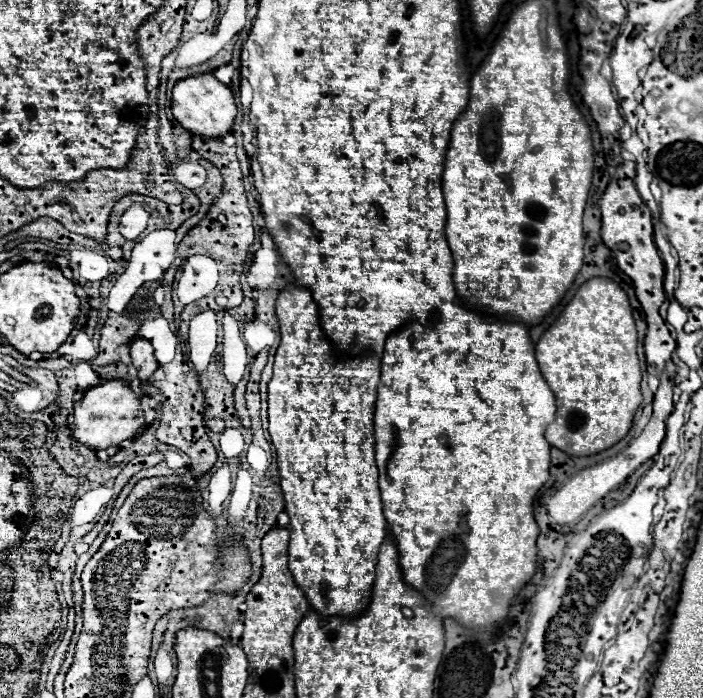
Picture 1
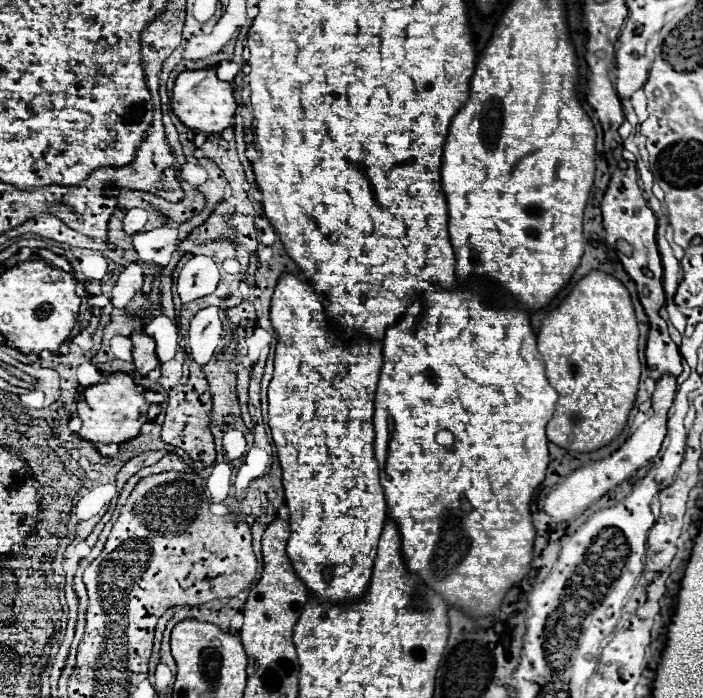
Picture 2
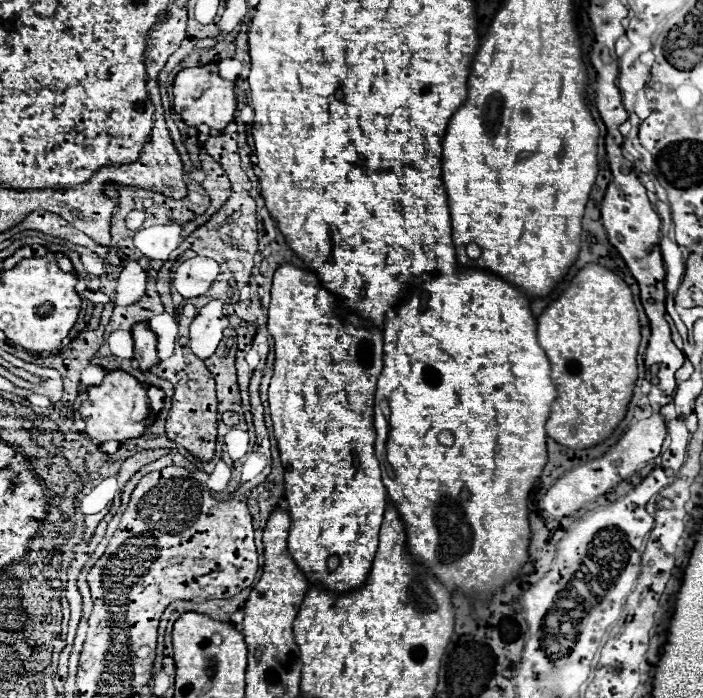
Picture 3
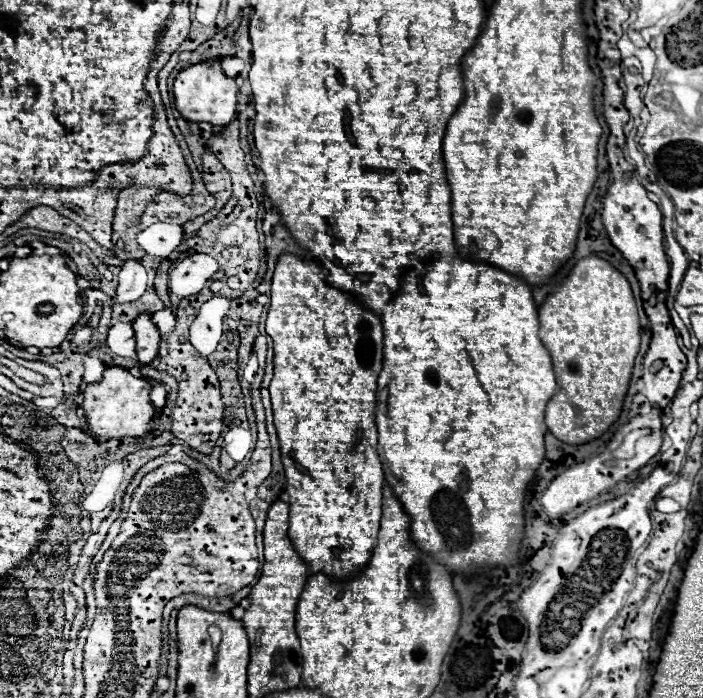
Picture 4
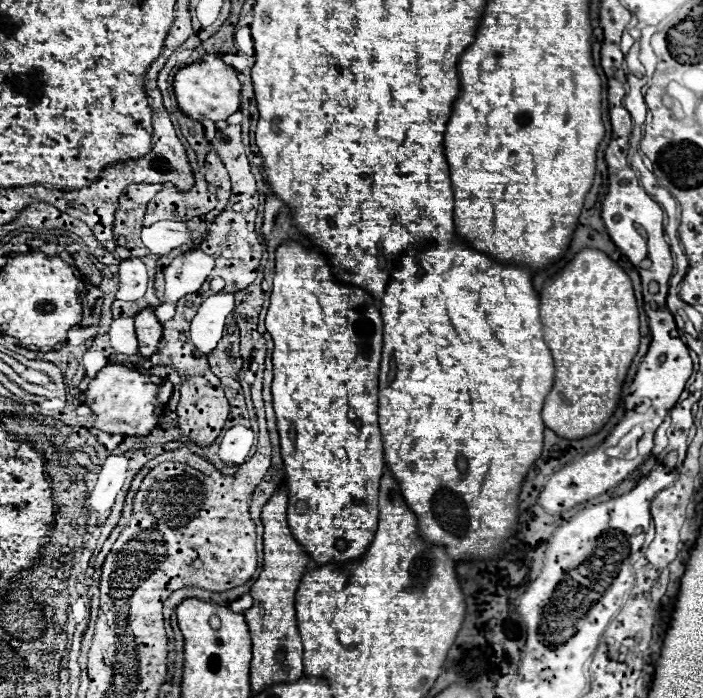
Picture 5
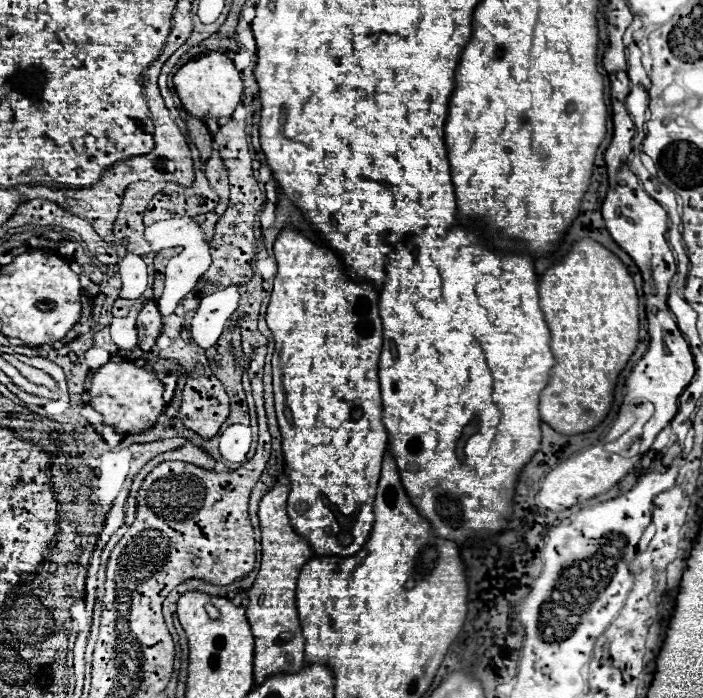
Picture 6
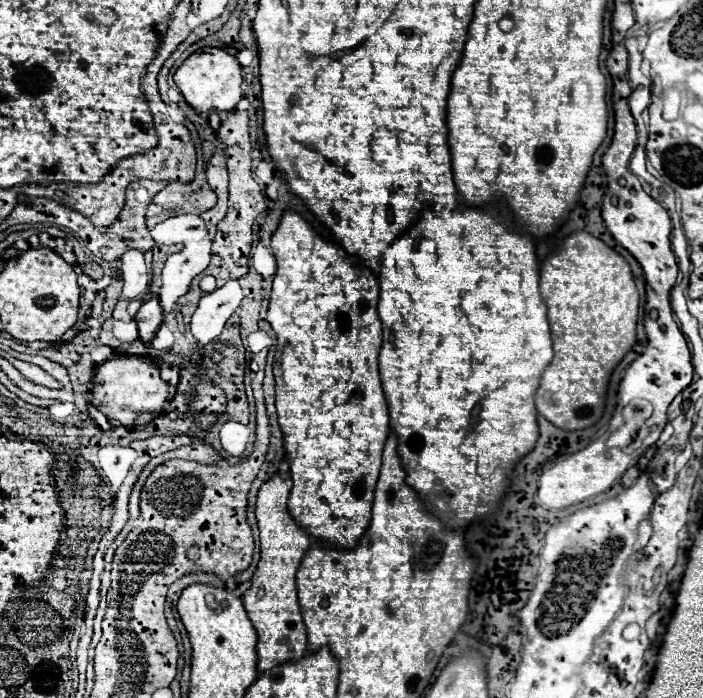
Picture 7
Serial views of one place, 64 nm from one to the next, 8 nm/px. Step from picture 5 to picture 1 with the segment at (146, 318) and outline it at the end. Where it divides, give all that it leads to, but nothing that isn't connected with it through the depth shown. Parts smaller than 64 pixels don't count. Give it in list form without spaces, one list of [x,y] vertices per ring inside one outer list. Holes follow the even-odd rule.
[[[136,338],[130,344],[130,358],[132,358],[132,366],[136,368],[138,378],[142,382],[150,380],[150,376],[158,370],[158,362],[154,360],[154,348],[152,348],[152,344],[148,340]]]

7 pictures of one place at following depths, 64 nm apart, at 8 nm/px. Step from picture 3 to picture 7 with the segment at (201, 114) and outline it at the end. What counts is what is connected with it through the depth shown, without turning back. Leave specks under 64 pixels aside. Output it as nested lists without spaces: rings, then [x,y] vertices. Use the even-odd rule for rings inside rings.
[[[202,48],[188,56],[188,60],[176,70],[174,82],[180,88],[186,104],[198,114],[232,112],[242,98],[242,68],[236,56],[220,48]]]

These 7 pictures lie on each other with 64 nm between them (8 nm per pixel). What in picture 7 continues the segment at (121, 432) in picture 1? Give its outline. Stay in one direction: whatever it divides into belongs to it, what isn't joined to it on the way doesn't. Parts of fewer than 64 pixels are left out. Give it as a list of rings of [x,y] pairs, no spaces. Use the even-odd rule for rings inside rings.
[[[116,356],[98,366],[92,380],[92,406],[98,408],[114,426],[128,426],[140,430],[162,414],[168,400],[168,384],[160,378],[160,370],[144,356]]]

